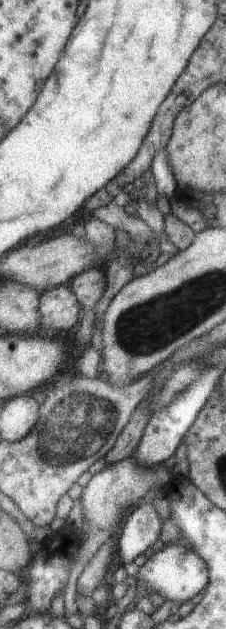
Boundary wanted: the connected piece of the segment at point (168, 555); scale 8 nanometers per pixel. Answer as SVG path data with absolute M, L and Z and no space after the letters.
M171 543L154 554L147 554L139 561L136 580L145 583L149 592L160 593L165 600L171 601L174 607L185 604L192 597L205 589L208 583L207 565L191 549Z

